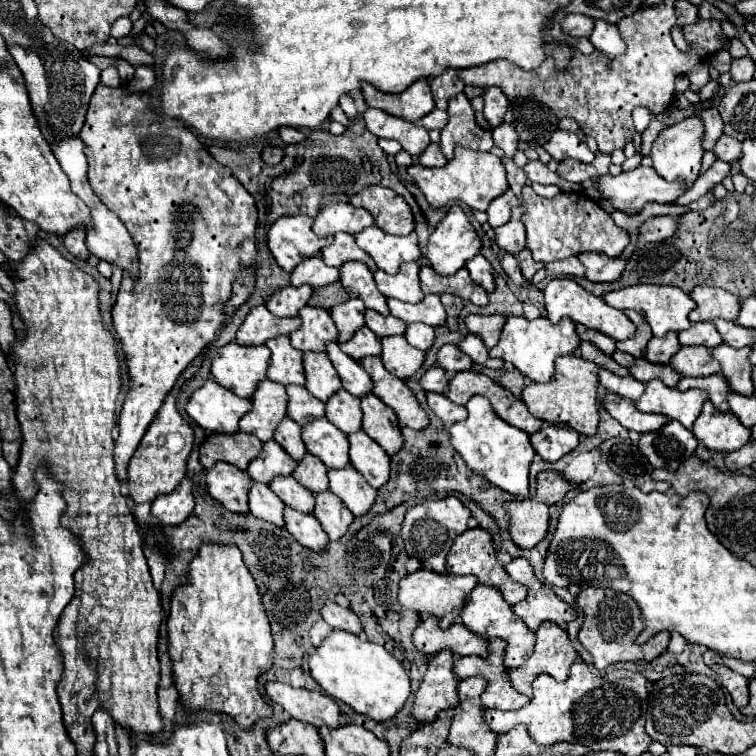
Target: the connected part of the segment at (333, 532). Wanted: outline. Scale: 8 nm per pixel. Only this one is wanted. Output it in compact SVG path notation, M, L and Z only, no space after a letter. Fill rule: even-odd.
M331 491L315 493L313 515L321 523L321 527L329 535L329 539L339 539L347 531L347 527L351 525L351 521L353 521L351 511Z

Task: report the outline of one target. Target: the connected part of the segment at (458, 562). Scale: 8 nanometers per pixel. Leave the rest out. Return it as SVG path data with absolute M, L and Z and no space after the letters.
M475 527L475 529L467 529L465 533L461 533L451 549L449 549L449 555L447 555L447 571L451 575L475 575L477 581L481 585L489 585L489 587L495 587L501 591L503 599L509 603L509 605L517 605L519 601L525 599L527 591L525 587L521 587L519 583L515 583L513 579L509 579L507 571L503 569L503 565L495 559L495 547L493 547L493 541L491 541L491 535L481 529L481 527Z

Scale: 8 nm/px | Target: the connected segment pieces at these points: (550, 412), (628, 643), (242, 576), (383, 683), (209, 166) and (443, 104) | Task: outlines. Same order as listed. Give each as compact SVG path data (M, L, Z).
M561 355L555 359L555 379L549 383L531 383L523 387L523 403L527 409L547 421L547 423L563 423L579 431L581 435L595 435L599 413L597 413L597 365L585 361L577 355Z
M589 587L577 595L577 607L583 611L583 625L579 629L579 641L591 653L593 665L599 671L619 661L651 661L667 649L667 641L669 641L667 631L653 635L643 645L635 643L635 637L639 635L643 627L643 619L641 619L639 607L631 599L627 599L627 595Z
M203 541L197 555L191 559L189 563L189 573L187 573L187 583L179 585L173 595L171 595L171 611L169 611L169 619L167 619L167 627L169 627L169 657L173 663L173 679L175 679L175 687L179 691L179 697L185 705L187 711L195 711L195 709L209 709L209 711L219 711L219 713L227 713L231 715L243 729L249 729L253 725L255 719L259 717L269 717L273 713L273 709L265 703L265 699L261 697L259 689L257 689L257 677L267 671L273 665L273 637L269 631L269 621L259 597L259 589L255 585L255 579L251 577L249 569L245 567L243 555L237 547L233 545L223 545L223 543L213 543L213 541Z
M333 629L309 655L309 669L311 677L329 697L347 703L375 721L393 717L409 697L409 677L403 665L389 655L383 645L375 645L347 631Z
M99 83L79 133L89 161L89 183L95 195L121 217L133 235L139 255L139 275L131 277L123 273L117 303L113 305L113 323L123 343L131 377L131 389L119 415L119 439L115 445L115 467L121 481L125 481L125 463L129 463L141 437L161 409L165 395L225 325L223 307L231 299L233 281L243 269L253 269L257 263L257 207L251 193L227 167L219 165L207 153L185 123L157 119L157 113L149 107L147 93L127 95L125 87L111 89Z
M447 69L439 77L431 79L431 91L433 91L435 107L437 109L447 109L449 99L453 99L455 95L459 95L463 91L463 87L465 85L459 79L459 71L457 69Z

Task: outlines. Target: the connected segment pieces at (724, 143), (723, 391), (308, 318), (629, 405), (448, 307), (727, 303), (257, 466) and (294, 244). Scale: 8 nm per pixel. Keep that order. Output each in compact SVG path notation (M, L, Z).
M721 135L721 139L715 143L713 151L715 151L717 159L731 163L731 161L737 161L741 157L741 143L737 139L733 139L733 137Z
M709 375L709 377L683 377L677 383L679 391L687 391L687 389L701 389L709 393L709 401L719 409L719 411L729 411L727 405L727 393L729 393L729 385L725 383L723 375Z
M303 307L299 311L301 327L293 331L291 345L299 351L325 351L325 343L337 341L337 327L323 307Z
M605 395L605 399L601 401L605 411L617 419L625 429L633 429L637 433L649 433L649 431L657 431L659 427L663 427L667 423L667 419L663 415L645 415L641 411L637 411L633 401L627 401L619 395Z
M443 293L441 303L443 303L445 311L447 311L447 321L445 321L447 329L457 331L457 317L459 317L459 313L463 309L463 299L459 299L457 295L451 295L451 293Z
M697 287L691 293L697 307L689 313L689 319L695 321L713 321L725 319L733 321L739 315L739 299L721 287Z
M269 439L263 443L259 457L249 463L247 473L261 483L269 483L269 479L277 475L291 475L295 465L297 461L283 447L277 441Z
M283 215L283 217L279 217L269 227L269 231L267 231L267 243L269 243L269 249L271 249L275 261L279 263L281 269L293 271L293 267L297 267L297 263L301 259L319 255L321 247L325 247L325 245L331 243L329 237L317 237L311 231L311 223L313 223L313 217L309 217L309 215Z

